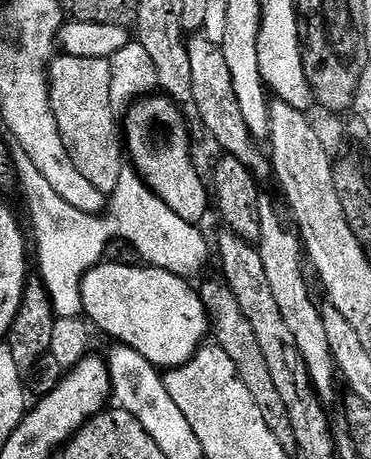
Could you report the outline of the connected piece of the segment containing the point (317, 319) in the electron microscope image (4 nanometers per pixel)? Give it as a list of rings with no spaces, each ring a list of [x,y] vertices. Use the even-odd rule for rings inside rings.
[[[266,201],[259,202],[258,212],[260,213],[260,237],[256,240],[256,246],[260,257],[264,261],[264,273],[268,277],[268,285],[272,289],[272,294],[276,296],[276,305],[288,325],[288,330],[292,332],[292,337],[296,340],[296,349],[300,349],[300,357],[304,357],[304,365],[310,374],[311,382],[314,383],[315,391],[323,400],[329,401],[334,395],[336,368],[332,357],[332,349],[328,347],[328,336],[324,333],[324,321],[322,320],[319,304],[314,304],[314,295],[310,292],[309,281],[306,280],[307,268],[304,266],[304,248],[301,238],[291,230],[288,223],[288,228],[286,228],[285,221],[278,216],[278,211],[272,204],[266,203]]]

